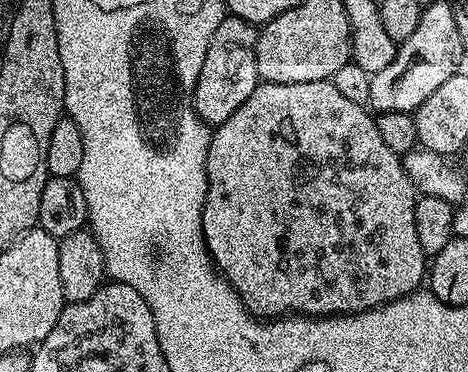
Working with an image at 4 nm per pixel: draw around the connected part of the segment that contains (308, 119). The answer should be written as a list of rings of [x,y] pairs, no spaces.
[[[331,80],[300,83],[265,81],[226,119],[215,126],[206,159],[208,190],[202,211],[202,231],[212,263],[234,287],[249,313],[261,319],[279,319],[289,315],[305,317],[334,317],[345,313],[365,313],[394,299],[421,288],[426,277],[426,255],[418,243],[418,229],[414,227],[414,207],[417,191],[404,170],[402,157],[386,145],[377,125],[377,118],[365,106],[344,98]]]

